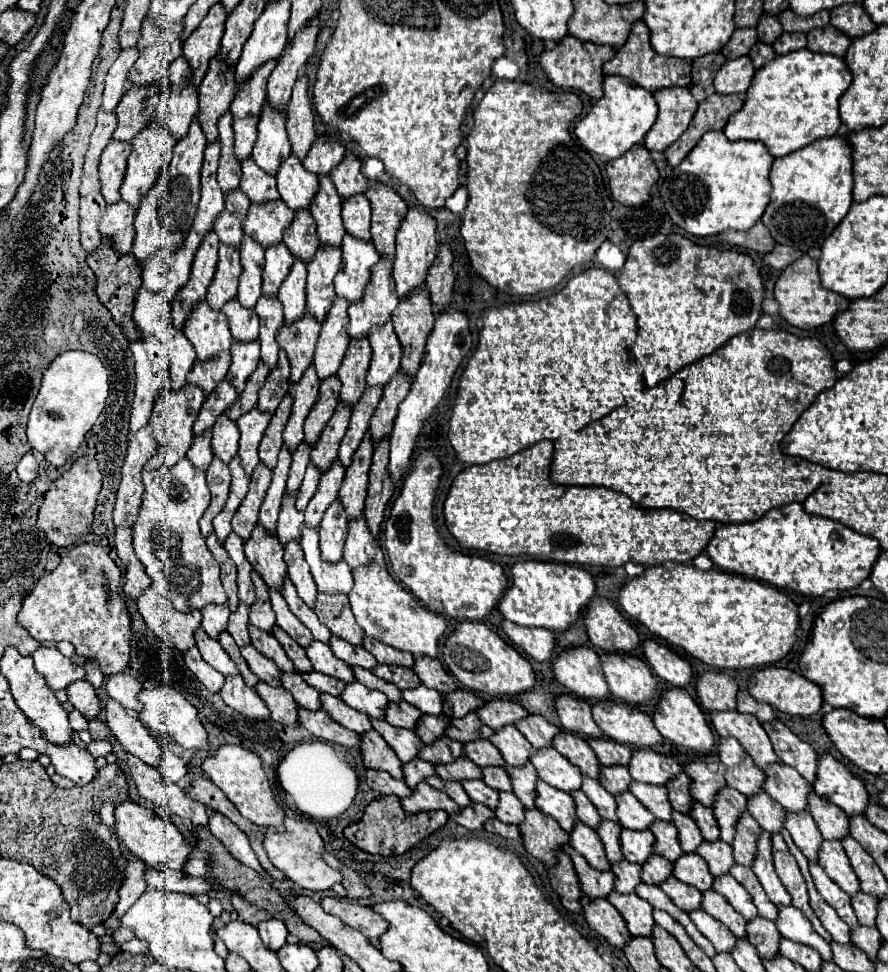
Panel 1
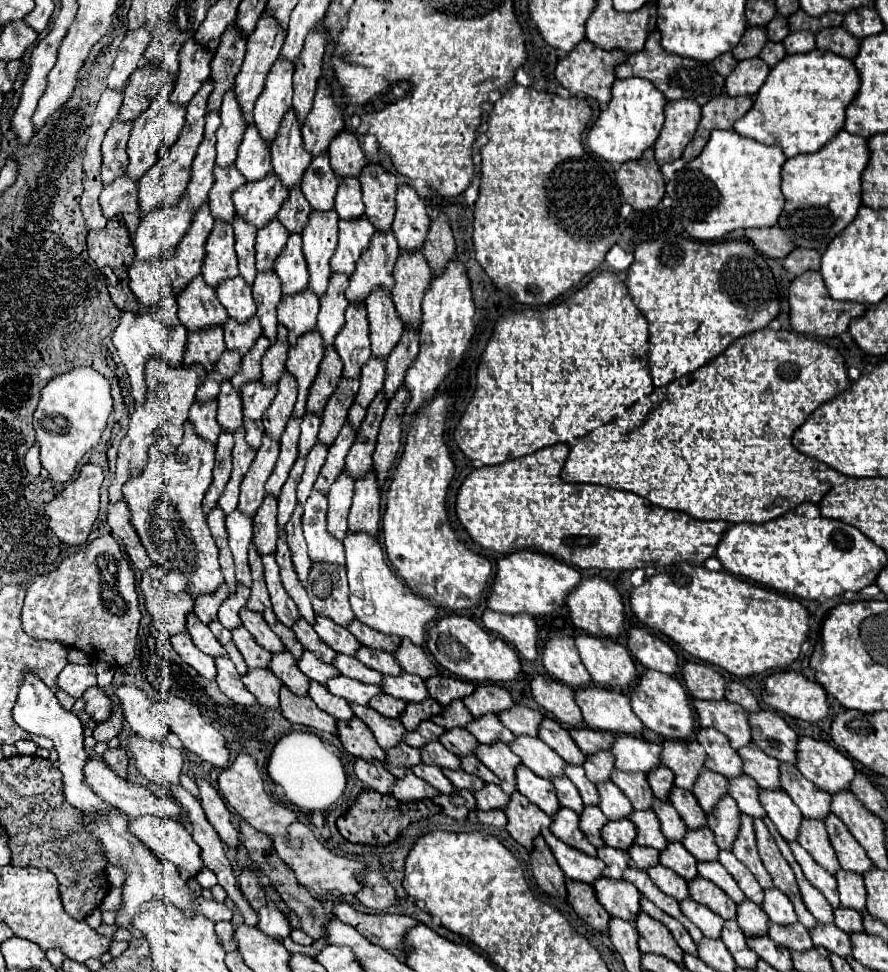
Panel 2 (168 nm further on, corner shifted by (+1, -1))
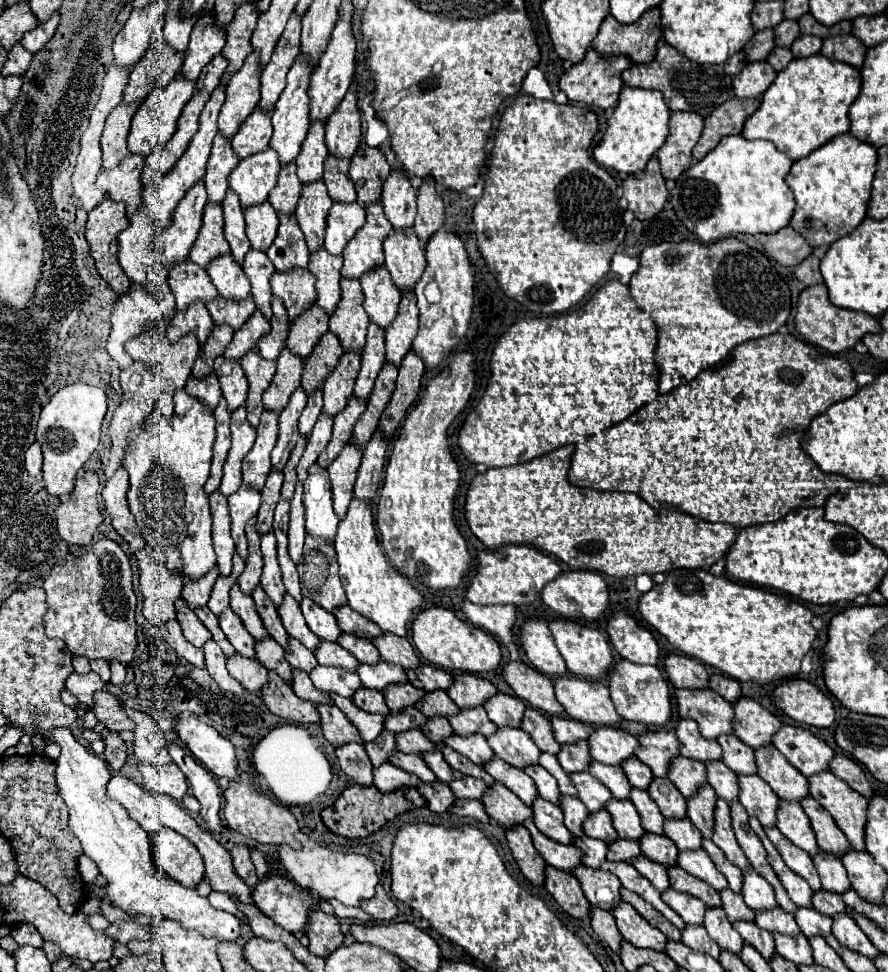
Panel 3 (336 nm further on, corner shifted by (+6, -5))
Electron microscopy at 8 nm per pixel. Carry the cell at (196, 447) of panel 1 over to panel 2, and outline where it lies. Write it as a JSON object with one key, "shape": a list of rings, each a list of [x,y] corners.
{"shape":[[[207,402],[207,404],[193,404],[189,410],[189,422],[193,424],[193,430],[199,438],[205,438],[205,442],[217,442],[221,428],[215,420],[217,416],[217,402]]]}

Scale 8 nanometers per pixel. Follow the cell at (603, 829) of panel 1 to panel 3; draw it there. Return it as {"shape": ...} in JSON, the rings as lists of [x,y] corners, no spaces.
{"shape":[[[560,794],[560,808],[564,812],[564,824],[574,836],[584,836],[582,824],[588,818],[586,806],[576,796],[564,796]]]}

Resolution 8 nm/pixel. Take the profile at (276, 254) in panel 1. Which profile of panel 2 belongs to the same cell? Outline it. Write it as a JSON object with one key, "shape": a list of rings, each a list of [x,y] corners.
{"shape":[[[273,220],[269,226],[261,228],[257,232],[257,270],[259,272],[267,272],[273,270],[273,264],[277,260],[277,256],[281,254],[281,250],[287,244],[289,234],[285,234],[285,228],[279,224],[279,220]]]}

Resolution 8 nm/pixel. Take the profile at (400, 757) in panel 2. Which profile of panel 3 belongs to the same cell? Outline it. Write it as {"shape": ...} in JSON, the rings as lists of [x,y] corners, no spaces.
{"shape":[[[382,730],[380,732],[380,738],[376,738],[376,742],[364,742],[364,748],[366,748],[368,756],[370,756],[372,766],[380,766],[396,750],[394,734],[390,730]]]}

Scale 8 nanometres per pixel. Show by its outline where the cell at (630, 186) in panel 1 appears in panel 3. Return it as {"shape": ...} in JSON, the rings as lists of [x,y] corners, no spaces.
{"shape":[[[652,156],[644,172],[628,176],[622,188],[624,188],[624,198],[628,200],[628,208],[634,212],[638,220],[650,220],[658,212],[662,212],[668,200],[666,180],[660,172],[656,156]]]}

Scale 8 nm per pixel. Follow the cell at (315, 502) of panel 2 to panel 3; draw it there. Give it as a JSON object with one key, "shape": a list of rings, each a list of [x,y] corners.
{"shape":[[[318,462],[308,468],[308,478],[304,480],[304,506],[306,506],[306,532],[312,536],[328,538],[332,542],[340,520],[336,518],[336,512],[332,506],[332,486],[328,482],[328,470],[322,468]]]}

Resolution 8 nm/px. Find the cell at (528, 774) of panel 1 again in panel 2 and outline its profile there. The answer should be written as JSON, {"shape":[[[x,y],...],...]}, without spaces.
{"shape":[[[495,742],[493,746],[485,746],[481,744],[477,748],[477,758],[501,780],[501,788],[505,794],[513,794],[517,790],[515,784],[515,770],[521,764],[521,758],[517,758],[509,746],[505,746],[503,742]]]}

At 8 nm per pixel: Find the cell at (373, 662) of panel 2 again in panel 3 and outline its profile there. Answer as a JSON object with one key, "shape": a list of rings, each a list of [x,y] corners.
{"shape":[[[342,632],[340,638],[338,638],[338,644],[340,644],[342,648],[346,648],[348,652],[352,652],[352,654],[358,658],[358,662],[376,664],[376,662],[380,660],[380,654],[378,654],[376,646],[374,646],[370,640],[366,640],[366,638],[358,638],[358,636],[354,636],[354,634]]]}

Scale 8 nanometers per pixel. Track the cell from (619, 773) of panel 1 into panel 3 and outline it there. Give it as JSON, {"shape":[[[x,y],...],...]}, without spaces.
{"shape":[[[574,742],[574,744],[562,744],[560,752],[556,754],[560,766],[566,772],[580,772],[588,770],[590,764],[590,754],[588,754],[588,744],[586,742]]]}

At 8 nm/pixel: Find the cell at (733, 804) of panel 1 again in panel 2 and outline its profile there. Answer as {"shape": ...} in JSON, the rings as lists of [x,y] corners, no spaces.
{"shape":[[[707,768],[701,770],[701,776],[693,788],[693,794],[695,798],[699,800],[699,806],[709,814],[715,810],[717,802],[729,794],[729,786],[727,786],[727,778],[717,774],[717,772],[711,772]]]}

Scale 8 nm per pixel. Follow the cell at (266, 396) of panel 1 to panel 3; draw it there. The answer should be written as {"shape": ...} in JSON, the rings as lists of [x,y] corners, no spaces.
{"shape":[[[272,296],[272,330],[268,334],[264,334],[264,338],[260,338],[258,342],[258,350],[262,354],[262,358],[268,358],[268,360],[276,360],[280,350],[286,346],[286,338],[288,338],[288,328],[290,328],[290,322],[288,322],[288,312],[284,310],[284,304],[280,302],[280,298]]]}

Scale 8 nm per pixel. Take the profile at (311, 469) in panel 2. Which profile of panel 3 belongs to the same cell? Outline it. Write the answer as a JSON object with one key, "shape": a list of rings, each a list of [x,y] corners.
{"shape":[[[320,414],[318,422],[314,424],[314,428],[312,428],[312,432],[310,432],[310,436],[308,436],[308,444],[306,444],[306,450],[304,450],[302,458],[300,458],[300,464],[298,464],[298,468],[296,468],[298,480],[304,480],[304,478],[306,478],[308,468],[316,462],[318,454],[320,454],[320,452],[326,448],[326,444],[330,442],[332,424],[334,424],[332,418],[328,418],[326,414]]]}

